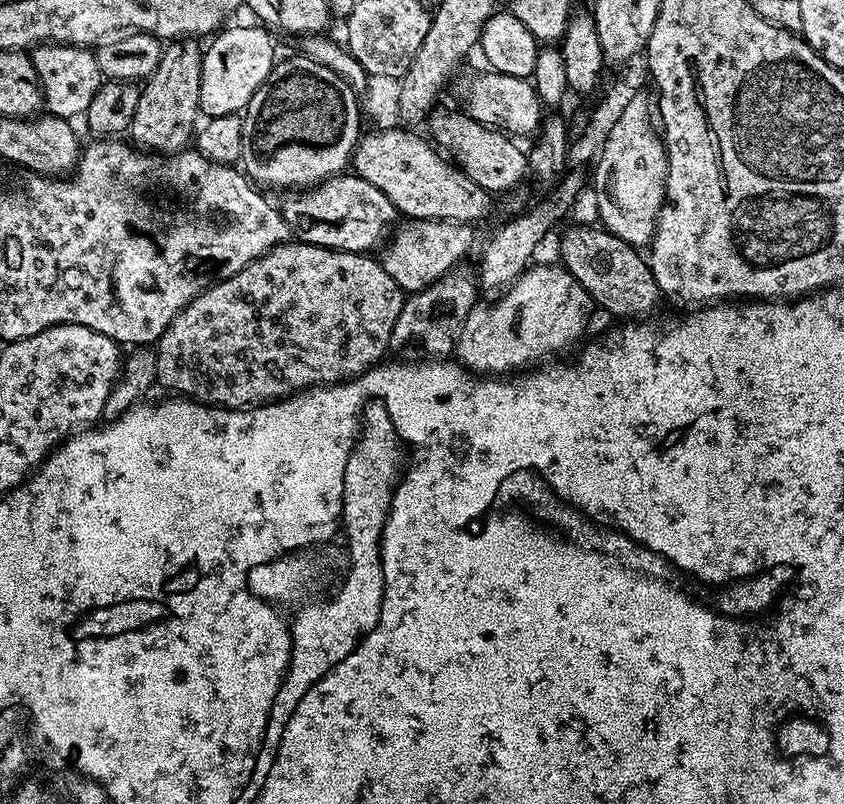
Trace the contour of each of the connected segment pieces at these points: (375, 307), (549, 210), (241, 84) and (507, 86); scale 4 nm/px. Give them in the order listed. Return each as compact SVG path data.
M289 242L272 248L262 254L254 262L250 262L238 274L225 280L218 280L205 292L196 295L183 310L170 322L170 326L162 333L154 345L156 358L156 379L159 387L169 388L172 394L179 394L189 400L198 400L201 404L210 404L217 408L247 410L258 408L262 404L271 404L273 400L285 400L301 390L318 388L325 384L342 384L346 380L369 372L385 359L384 351L389 351L392 343L394 322L398 322L398 314L402 314L402 306L406 299L403 288L386 274L383 263L379 259L371 260L371 255L363 252L339 252L333 248L323 248L303 242Z
M572 170L565 171L564 175L556 182L555 186L551 189L552 192L549 194L546 200L540 200L536 205L533 206L529 212L524 212L521 216L516 216L513 218L509 224L504 224L492 237L488 240L488 245L480 252L480 272L478 271L478 284L481 289L484 288L488 292L496 292L495 294L500 294L507 289L508 285L513 284L516 279L519 278L524 269L529 267L533 263L534 257L532 255L536 252L536 247L544 240L544 235L567 214L572 208L572 203L580 196L580 191L583 190L585 184L586 188L586 176L580 172L572 172Z
M225 27L211 37L212 45L203 49L200 112L205 117L235 116L243 113L254 94L266 82L273 64L278 59L278 53L272 45L273 33L263 27L255 27Z
M491 70L483 71L476 72L473 76L461 75L455 81L456 92L464 103L461 104L463 111L474 117L478 123L487 124L488 127L513 138L528 136L531 132L533 135L542 123L542 105L535 84L523 76L511 76Z

